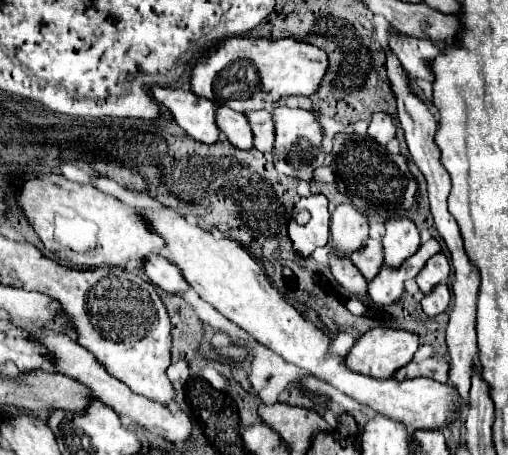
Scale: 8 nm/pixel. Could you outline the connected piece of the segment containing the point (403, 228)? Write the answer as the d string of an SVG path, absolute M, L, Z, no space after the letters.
M389 219L385 223L385 237L383 237L383 255L385 265L391 269L399 269L407 257L415 255L419 249L419 231L413 221L409 219Z

